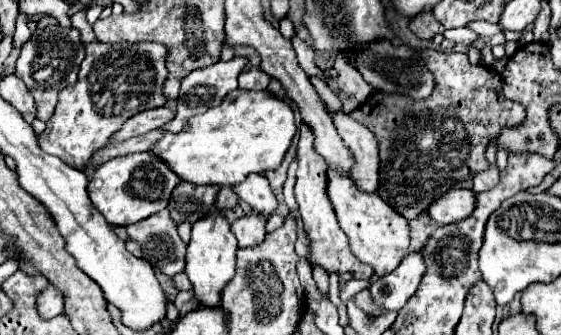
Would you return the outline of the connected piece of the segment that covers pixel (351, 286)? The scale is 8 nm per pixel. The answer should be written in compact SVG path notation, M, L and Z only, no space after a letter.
M350 280L346 286L342 286L340 288L340 298L342 298L342 302L348 302L350 298L354 298L360 290L364 290L364 288L370 288L370 280Z

